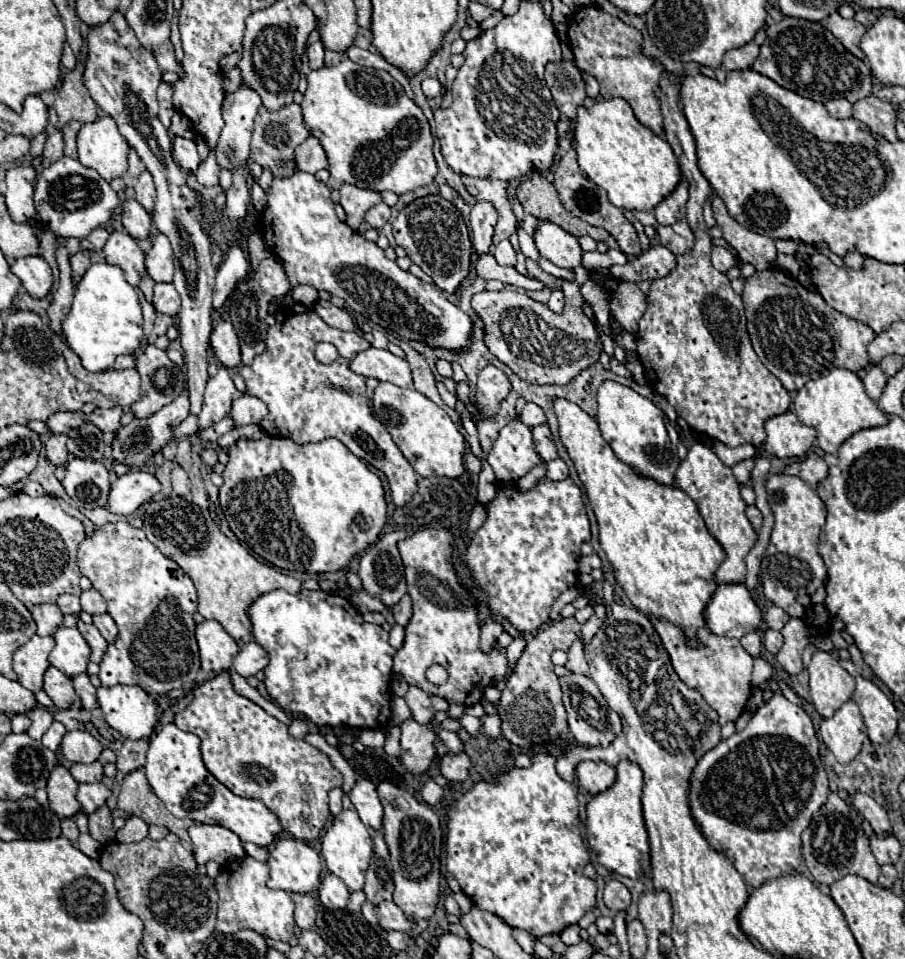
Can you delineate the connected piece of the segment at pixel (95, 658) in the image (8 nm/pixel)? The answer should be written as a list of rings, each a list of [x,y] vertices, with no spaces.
[[[77,619],[77,629],[81,631],[81,635],[85,637],[85,641],[91,647],[91,661],[93,663],[101,663],[101,659],[103,659],[103,655],[107,651],[107,641],[99,633],[99,629],[95,629],[95,625],[83,623],[81,619]]]

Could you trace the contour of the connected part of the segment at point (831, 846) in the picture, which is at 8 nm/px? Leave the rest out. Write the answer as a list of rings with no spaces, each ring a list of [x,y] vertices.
[[[829,793],[825,805],[815,813],[811,825],[801,835],[803,859],[817,883],[831,885],[843,875],[859,875],[871,883],[877,883],[879,865],[869,849],[869,839],[861,827],[861,815],[849,807],[837,793]]]

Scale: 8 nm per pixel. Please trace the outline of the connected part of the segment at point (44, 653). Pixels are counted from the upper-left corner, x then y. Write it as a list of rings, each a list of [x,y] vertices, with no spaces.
[[[33,635],[25,645],[13,653],[13,669],[19,677],[19,683],[31,691],[41,691],[43,673],[49,667],[49,653],[55,647],[53,637]]]

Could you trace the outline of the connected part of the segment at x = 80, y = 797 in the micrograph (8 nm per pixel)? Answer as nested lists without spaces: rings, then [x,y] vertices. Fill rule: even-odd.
[[[81,783],[79,791],[77,791],[77,801],[81,803],[83,811],[87,815],[91,815],[107,801],[109,795],[111,795],[111,791],[103,783]]]

